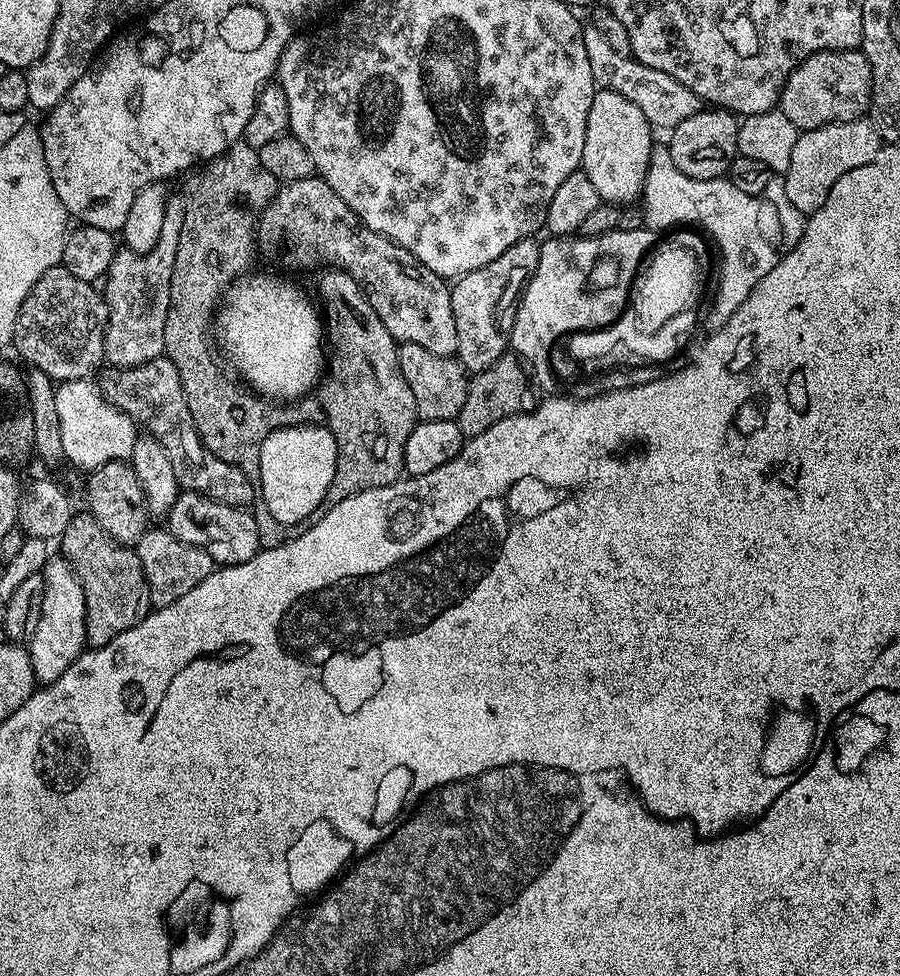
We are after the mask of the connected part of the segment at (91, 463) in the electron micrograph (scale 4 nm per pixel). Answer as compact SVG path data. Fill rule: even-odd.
M95 379L66 380L57 383L54 406L58 410L58 430L62 433L62 450L67 463L72 463L76 468L85 468L85 473L91 474L95 468L106 466L106 462L131 461L134 442L138 435L137 426L121 408L105 398Z

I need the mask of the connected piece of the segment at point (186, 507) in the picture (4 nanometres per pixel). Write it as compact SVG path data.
M181 491L166 517L166 527L186 546L198 546L210 554L213 565L227 566L250 562L261 551L260 530L256 526L256 516L248 508L226 506L217 500L206 498L197 492Z

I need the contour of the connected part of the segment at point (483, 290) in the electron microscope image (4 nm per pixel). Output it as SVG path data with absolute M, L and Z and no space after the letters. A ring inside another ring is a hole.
M536 238L514 242L514 246L510 246L510 250L502 250L494 262L486 262L486 266L478 270L470 270L470 274L459 277L451 285L454 330L458 330L455 359L469 373L475 374L494 366L494 362L501 360L509 351L516 306L520 302L520 293L538 266L540 245L541 241Z

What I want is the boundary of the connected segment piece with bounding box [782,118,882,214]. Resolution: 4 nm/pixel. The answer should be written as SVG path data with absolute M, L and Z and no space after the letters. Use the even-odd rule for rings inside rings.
M868 118L827 124L809 132L800 132L794 142L794 154L790 154L790 166L782 174L783 199L805 214L818 211L822 202L826 202L834 182L838 182L842 174L850 174L850 170L866 166L866 162L870 162L881 147L880 132Z

